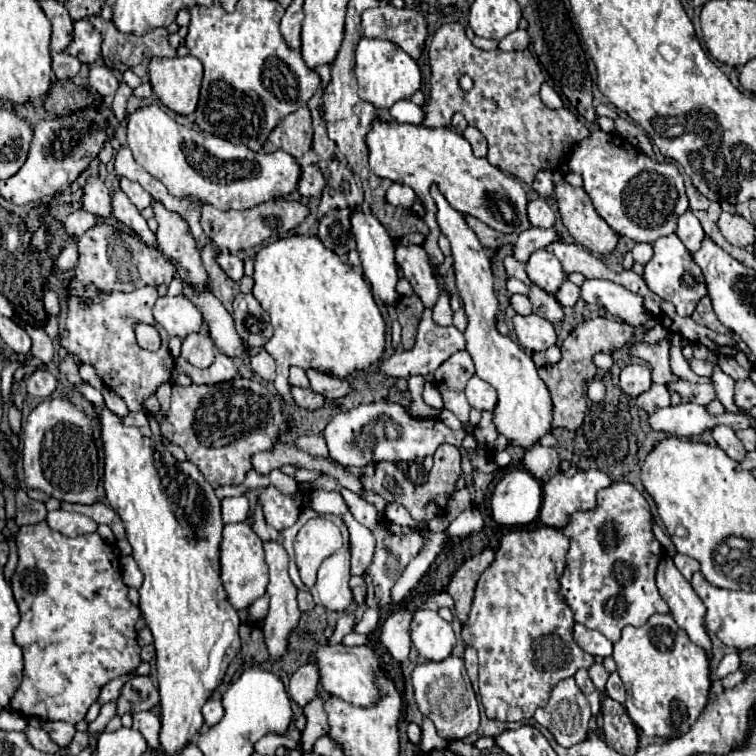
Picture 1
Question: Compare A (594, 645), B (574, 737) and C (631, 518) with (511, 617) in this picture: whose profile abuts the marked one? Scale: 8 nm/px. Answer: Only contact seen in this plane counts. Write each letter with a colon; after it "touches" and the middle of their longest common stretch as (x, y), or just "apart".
A: touches (578, 645)
B: touches (549, 694)
C: touches (561, 575)

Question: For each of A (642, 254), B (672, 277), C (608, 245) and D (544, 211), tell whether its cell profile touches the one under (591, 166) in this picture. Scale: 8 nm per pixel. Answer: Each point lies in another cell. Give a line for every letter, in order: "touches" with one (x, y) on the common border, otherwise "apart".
A: touches (643, 242)
B: touches (663, 236)
C: touches (599, 214)
D: apart

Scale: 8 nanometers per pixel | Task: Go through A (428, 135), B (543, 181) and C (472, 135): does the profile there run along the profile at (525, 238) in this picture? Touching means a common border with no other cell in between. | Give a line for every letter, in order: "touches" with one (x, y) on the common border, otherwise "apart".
A: touches (521, 232)
B: apart
C: apart

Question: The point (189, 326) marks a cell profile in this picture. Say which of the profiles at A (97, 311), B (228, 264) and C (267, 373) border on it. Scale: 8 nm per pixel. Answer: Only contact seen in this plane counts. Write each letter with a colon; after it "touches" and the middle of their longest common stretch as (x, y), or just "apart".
A: touches (157, 321)
B: apart
C: apart

